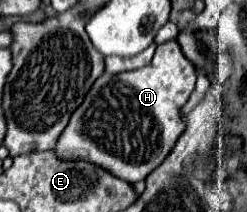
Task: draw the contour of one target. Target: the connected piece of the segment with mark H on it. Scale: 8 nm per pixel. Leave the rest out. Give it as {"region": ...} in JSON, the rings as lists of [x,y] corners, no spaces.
{"region":[[[175,41],[157,45],[151,63],[141,69],[117,75],[103,73],[93,83],[81,107],[71,115],[55,153],[61,159],[89,159],[129,183],[145,179],[169,155],[183,133],[185,125],[179,119],[179,111],[193,93],[195,79],[195,67],[185,59]]]}

